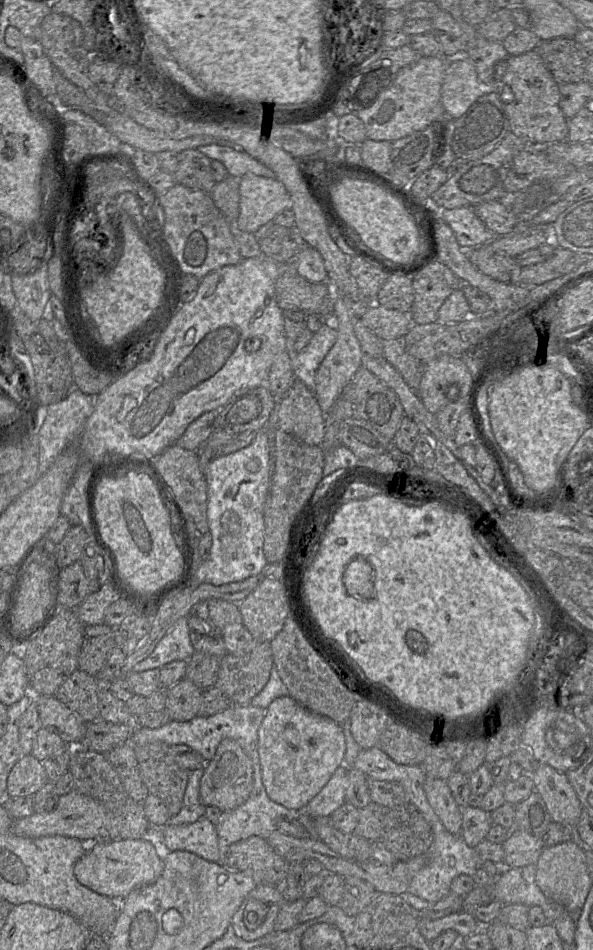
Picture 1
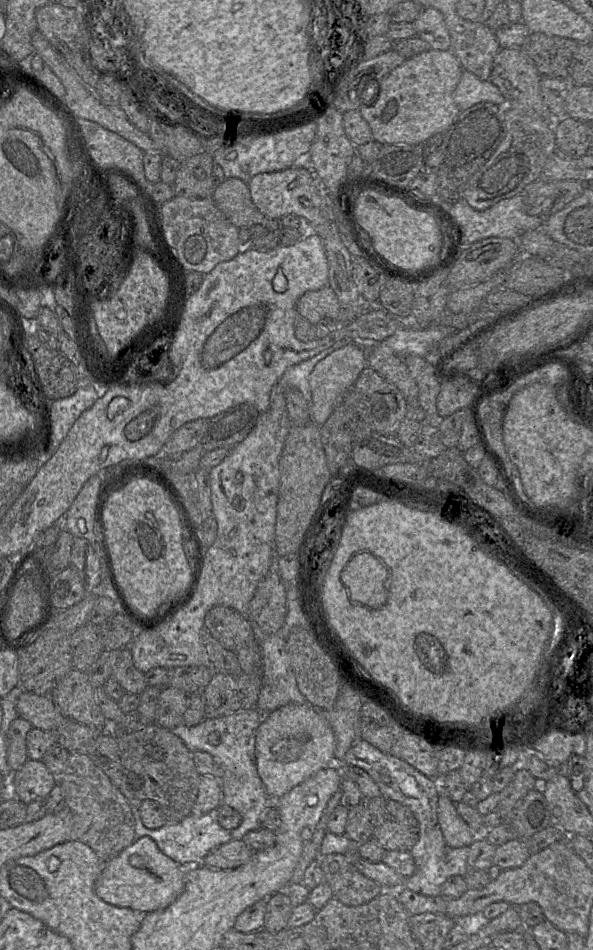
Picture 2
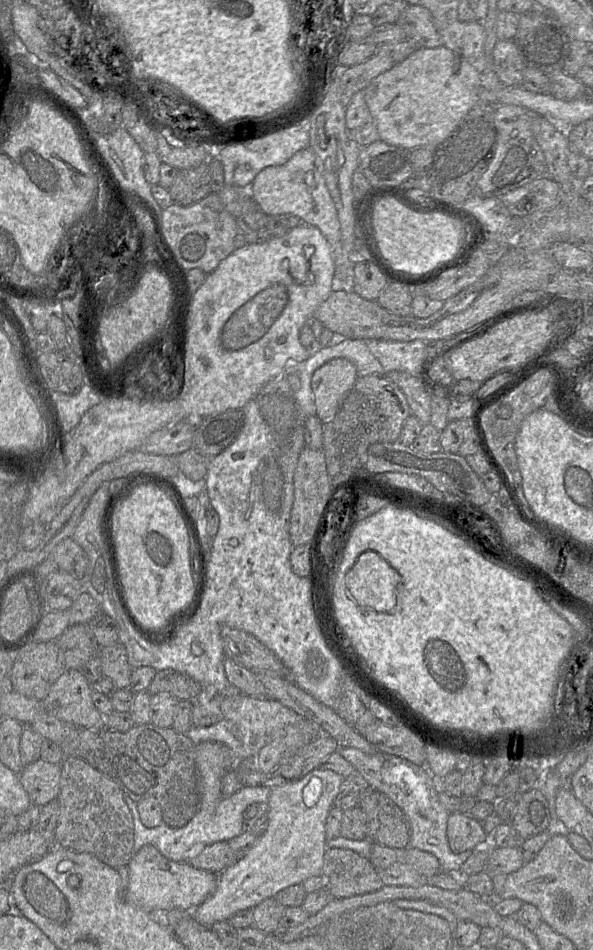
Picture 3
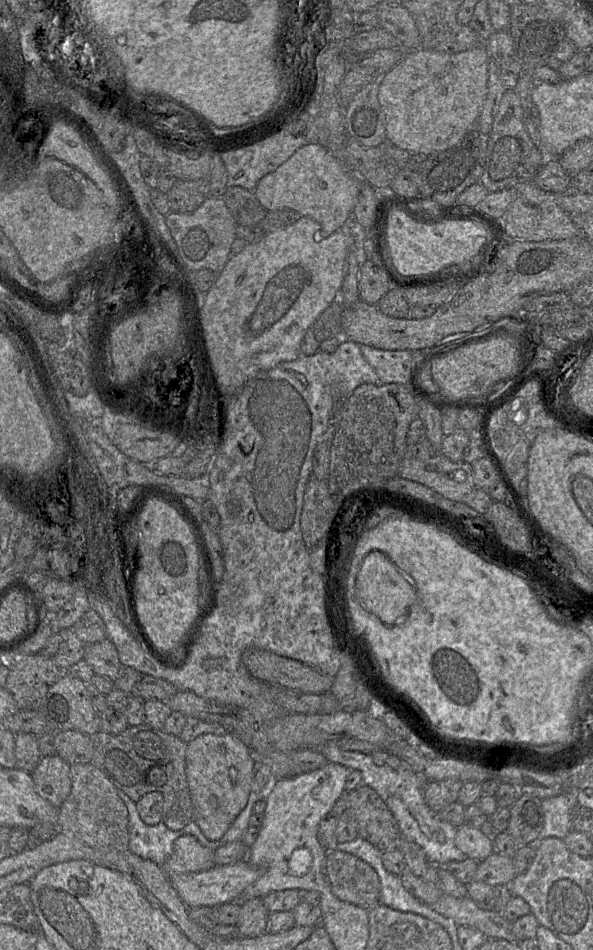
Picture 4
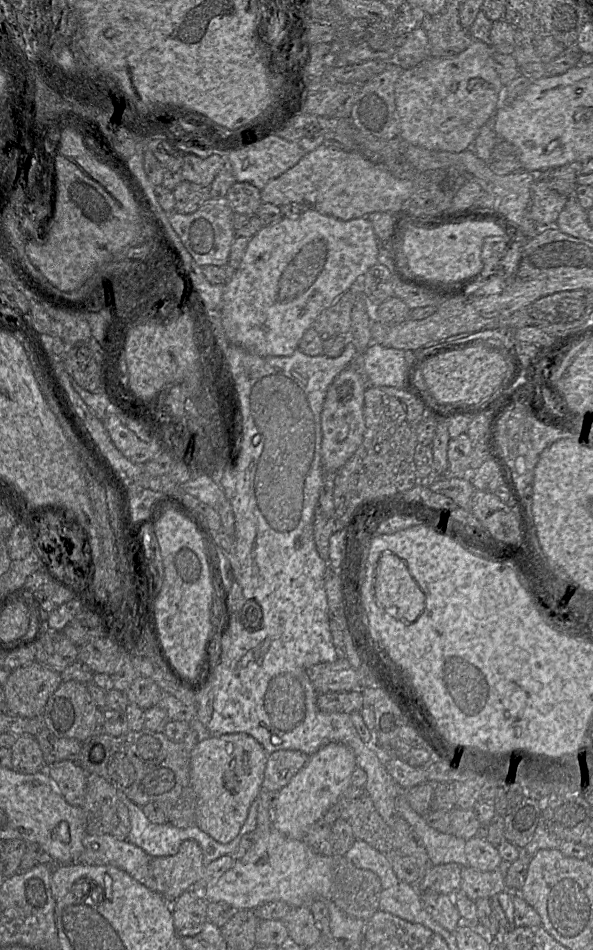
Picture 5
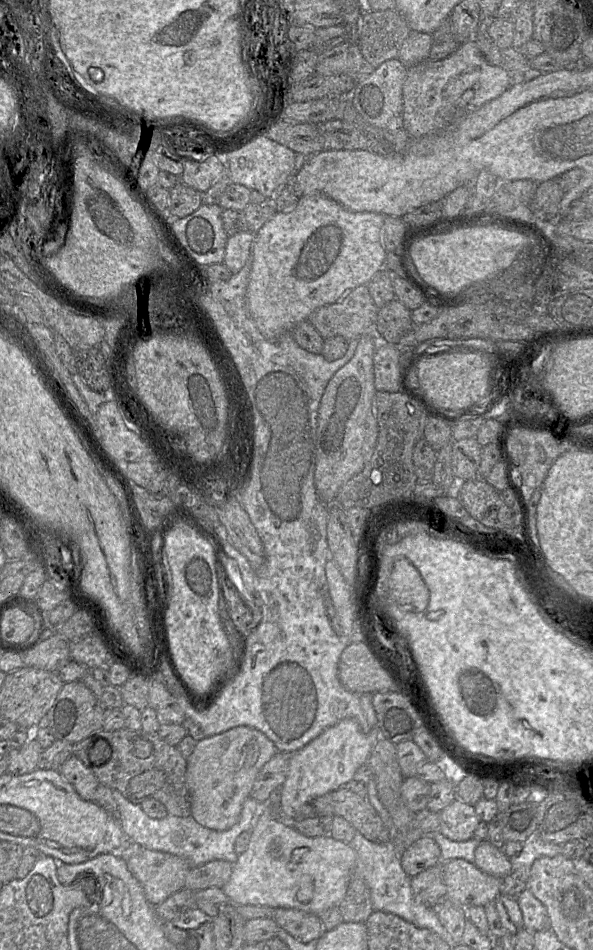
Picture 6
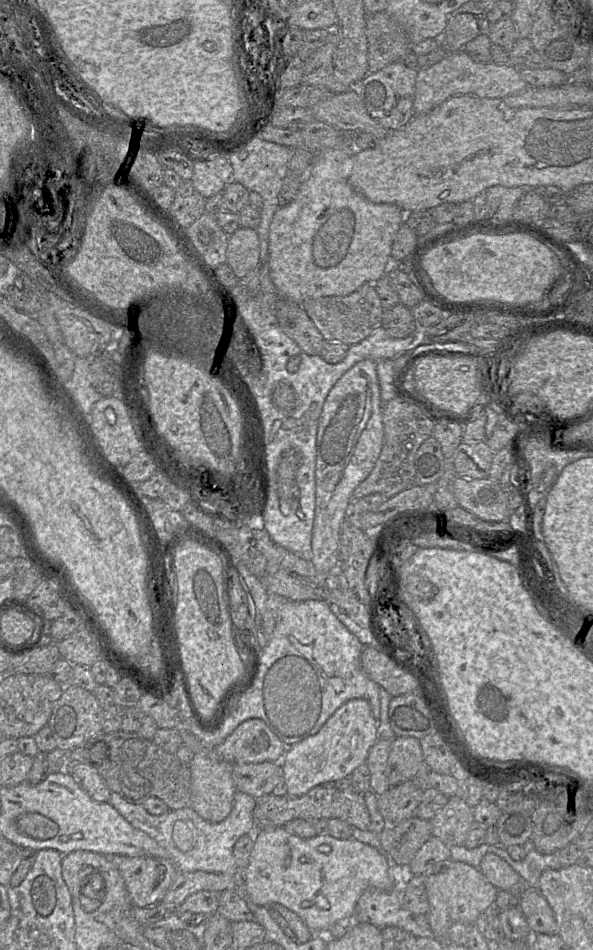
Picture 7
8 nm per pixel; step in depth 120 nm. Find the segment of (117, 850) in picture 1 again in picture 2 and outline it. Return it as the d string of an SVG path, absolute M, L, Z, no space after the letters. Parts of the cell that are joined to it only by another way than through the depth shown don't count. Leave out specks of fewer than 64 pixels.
M144 836L104 861L95 883L95 892L111 905L146 914L162 910L177 900L184 890L185 870L185 867L166 856L152 838Z

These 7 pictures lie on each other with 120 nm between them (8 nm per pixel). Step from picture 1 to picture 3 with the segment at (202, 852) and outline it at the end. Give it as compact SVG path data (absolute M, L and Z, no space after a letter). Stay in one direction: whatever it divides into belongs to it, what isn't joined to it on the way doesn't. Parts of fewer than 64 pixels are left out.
M243 787L227 798L221 798L213 814L200 812L182 828L171 828L162 822L155 828L147 828L142 823L138 813L137 804L127 794L123 798L129 807L134 823L134 844L133 850L136 853L144 845L154 846L164 857L175 862L189 862L196 857L207 845L216 842L228 842L243 832L243 814L253 803L266 805L271 794L267 787Z

